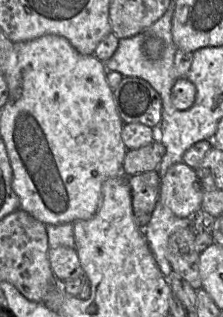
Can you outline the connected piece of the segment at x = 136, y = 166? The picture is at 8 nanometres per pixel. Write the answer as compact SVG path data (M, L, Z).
M160 140L138 149L128 150L123 162L123 174L127 177L157 170L166 148Z

